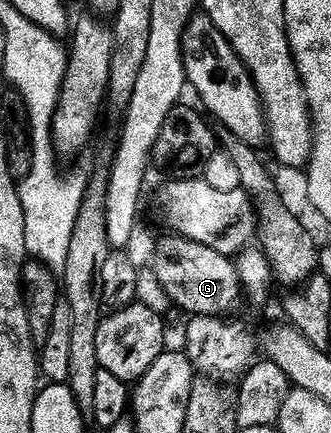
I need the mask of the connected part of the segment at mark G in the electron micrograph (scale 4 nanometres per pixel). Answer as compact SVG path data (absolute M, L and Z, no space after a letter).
M137 225L131 230L130 239L125 247L127 253L126 262L132 269L139 272L143 269L151 272L152 276L157 278L161 285L161 290L178 306L181 310L186 310L186 315L212 314L214 316L229 316L237 306L237 301L243 298L243 291L240 280L237 278L236 263L226 254L221 254L217 249L209 245L199 244L190 238L178 234L163 236L158 241L155 238L145 236L144 225Z

